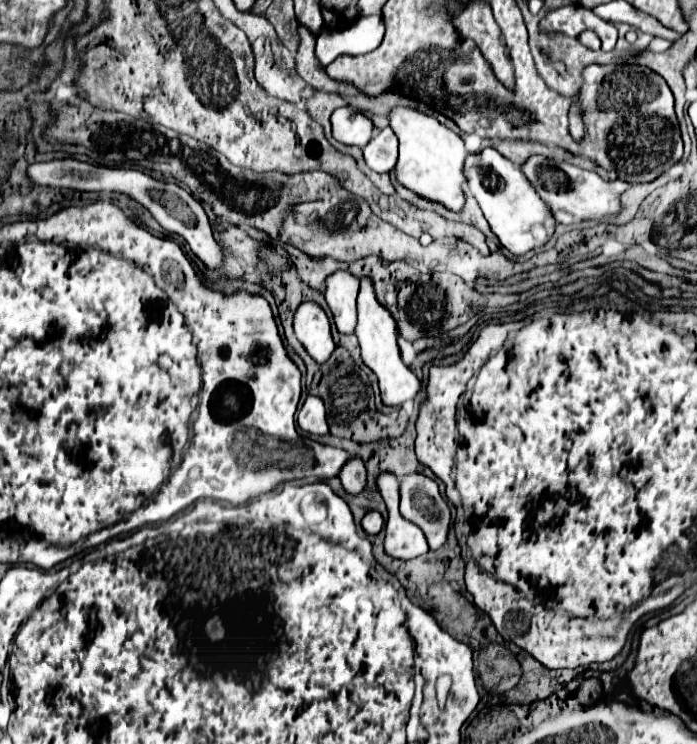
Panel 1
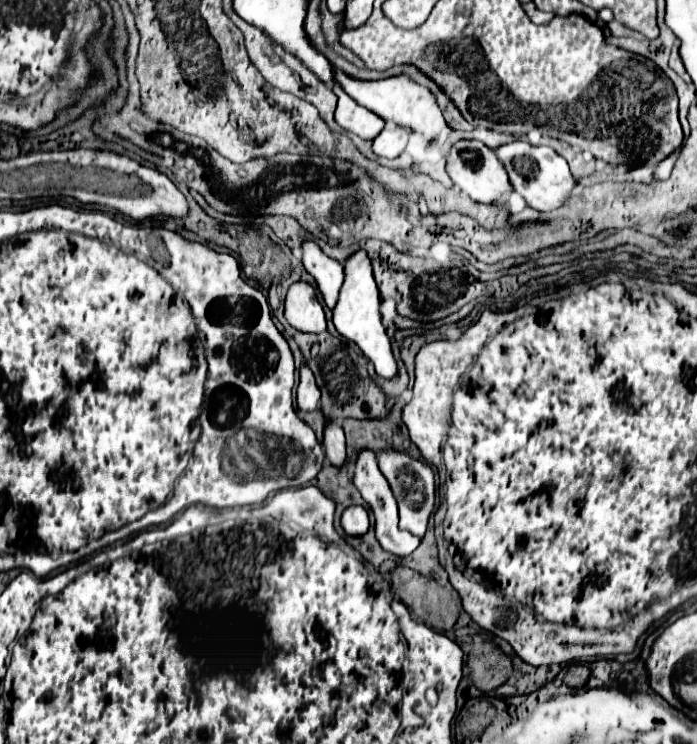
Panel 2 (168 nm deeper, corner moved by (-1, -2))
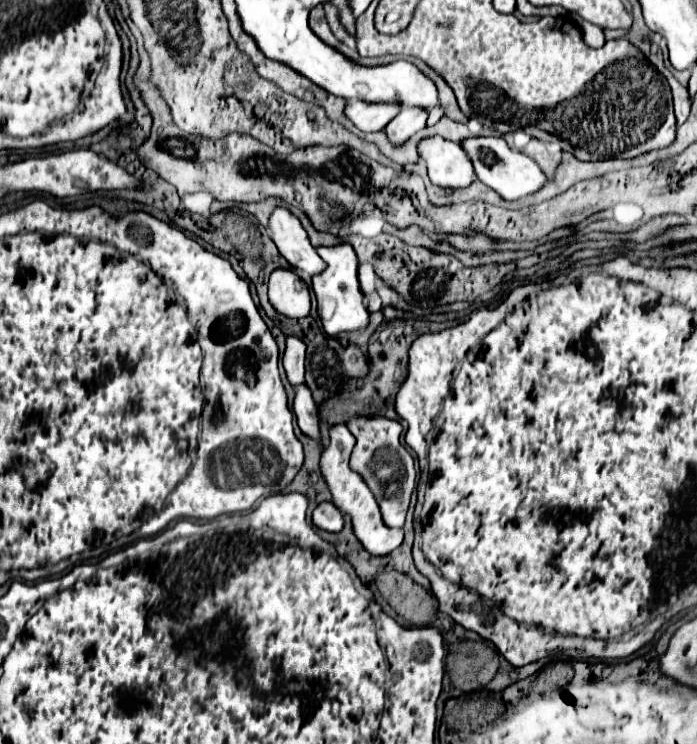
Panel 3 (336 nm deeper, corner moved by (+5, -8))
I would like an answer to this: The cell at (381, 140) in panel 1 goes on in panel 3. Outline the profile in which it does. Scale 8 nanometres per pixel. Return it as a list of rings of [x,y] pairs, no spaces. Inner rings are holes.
[[[404,107],[384,129],[388,141],[394,145],[394,147],[400,147],[404,145],[416,131],[424,129],[426,125],[426,117],[428,117],[428,111],[424,109],[412,109],[412,107]]]

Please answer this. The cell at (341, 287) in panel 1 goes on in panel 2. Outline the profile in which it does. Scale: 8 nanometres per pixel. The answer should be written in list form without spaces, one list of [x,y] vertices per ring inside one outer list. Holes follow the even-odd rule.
[[[302,239],[300,245],[300,255],[302,255],[302,265],[304,269],[316,279],[316,285],[326,301],[328,307],[336,305],[338,291],[344,281],[344,269],[342,263],[330,259],[314,241]]]

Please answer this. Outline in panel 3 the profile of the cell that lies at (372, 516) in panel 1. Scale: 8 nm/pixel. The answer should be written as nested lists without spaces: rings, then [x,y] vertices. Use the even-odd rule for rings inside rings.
[[[320,503],[312,513],[312,521],[316,527],[330,533],[340,533],[344,529],[344,515],[334,503]]]

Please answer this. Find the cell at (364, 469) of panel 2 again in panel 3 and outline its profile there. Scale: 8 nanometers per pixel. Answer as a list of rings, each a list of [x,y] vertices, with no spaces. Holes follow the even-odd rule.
[[[336,425],[330,429],[330,445],[324,449],[322,459],[320,459],[320,467],[322,467],[322,475],[332,491],[332,503],[348,513],[352,517],[352,525],[354,525],[354,533],[356,537],[362,541],[364,549],[370,555],[390,555],[394,549],[398,549],[404,541],[404,533],[396,531],[396,529],[388,529],[382,521],[382,513],[380,507],[372,495],[372,491],[368,489],[366,481],[362,479],[360,473],[350,469],[350,455],[352,449],[356,445],[354,435],[348,431],[346,425]]]

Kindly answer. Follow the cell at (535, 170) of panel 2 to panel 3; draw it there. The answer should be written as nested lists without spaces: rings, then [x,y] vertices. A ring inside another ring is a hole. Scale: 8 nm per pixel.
[[[474,137],[474,139],[466,139],[462,143],[462,147],[464,147],[464,151],[468,151],[480,181],[484,185],[492,187],[506,201],[518,201],[518,199],[524,199],[528,195],[534,195],[548,181],[546,173],[532,157],[512,151],[502,137]]]

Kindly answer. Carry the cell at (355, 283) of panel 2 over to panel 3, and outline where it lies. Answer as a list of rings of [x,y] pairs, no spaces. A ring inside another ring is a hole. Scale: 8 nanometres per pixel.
[[[342,243],[336,247],[320,247],[318,255],[324,259],[326,271],[312,277],[312,287],[314,287],[316,299],[318,299],[318,315],[322,319],[324,331],[330,337],[334,337],[340,333],[366,329],[370,323],[370,315],[364,305],[364,293],[362,293],[360,281],[358,281],[360,261],[356,257],[356,251],[352,249],[350,243]]]

